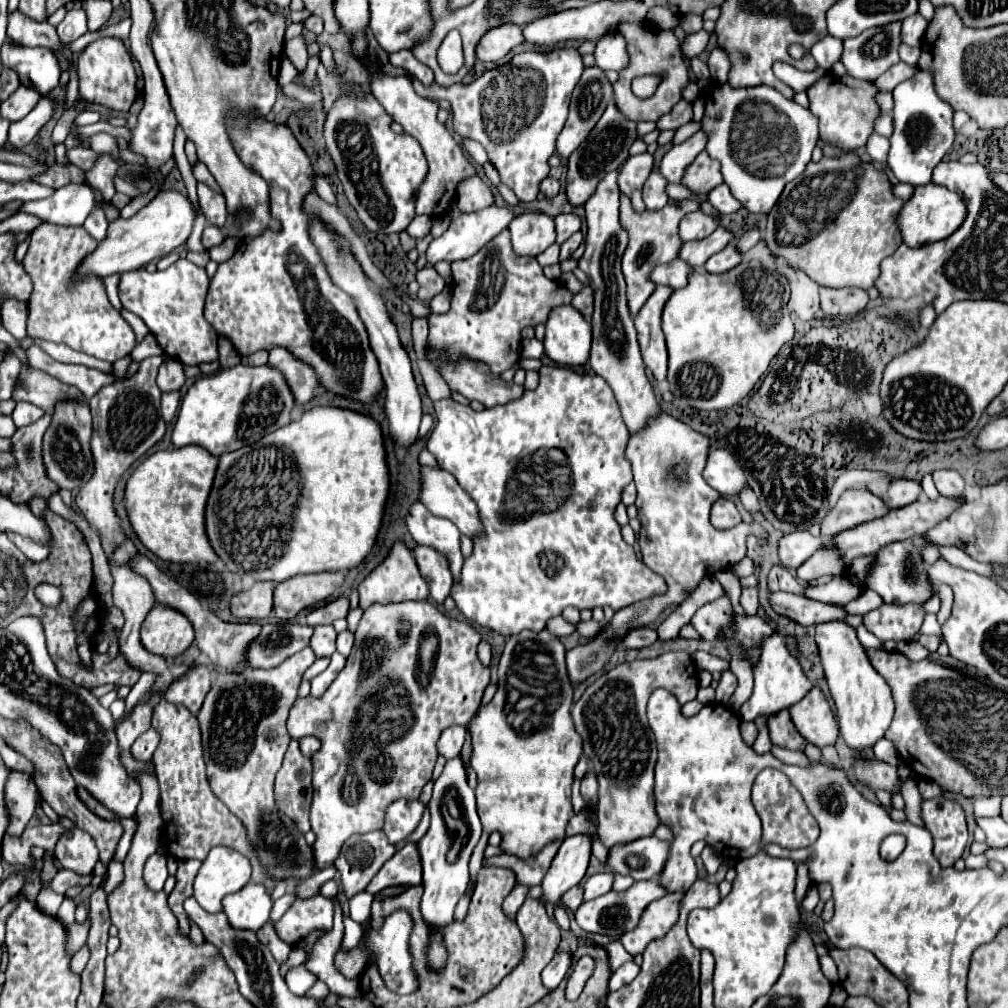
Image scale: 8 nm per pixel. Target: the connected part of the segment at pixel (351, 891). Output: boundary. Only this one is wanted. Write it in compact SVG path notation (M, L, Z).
M381 830L369 834L351 836L343 848L339 858L335 860L335 868L341 874L343 892L347 898L353 898L359 892L365 892L371 878L381 870L381 866L395 854L395 846L391 846Z

